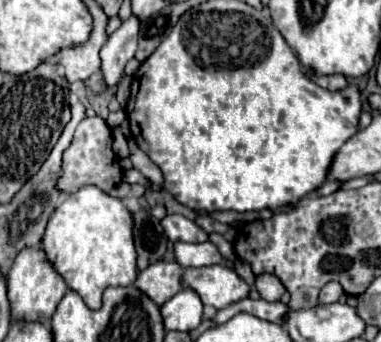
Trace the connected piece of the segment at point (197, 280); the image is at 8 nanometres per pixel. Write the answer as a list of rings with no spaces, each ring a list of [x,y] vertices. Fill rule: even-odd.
[[[223,264],[203,266],[203,268],[185,268],[183,286],[195,290],[205,306],[213,306],[217,310],[247,298],[249,286]]]

